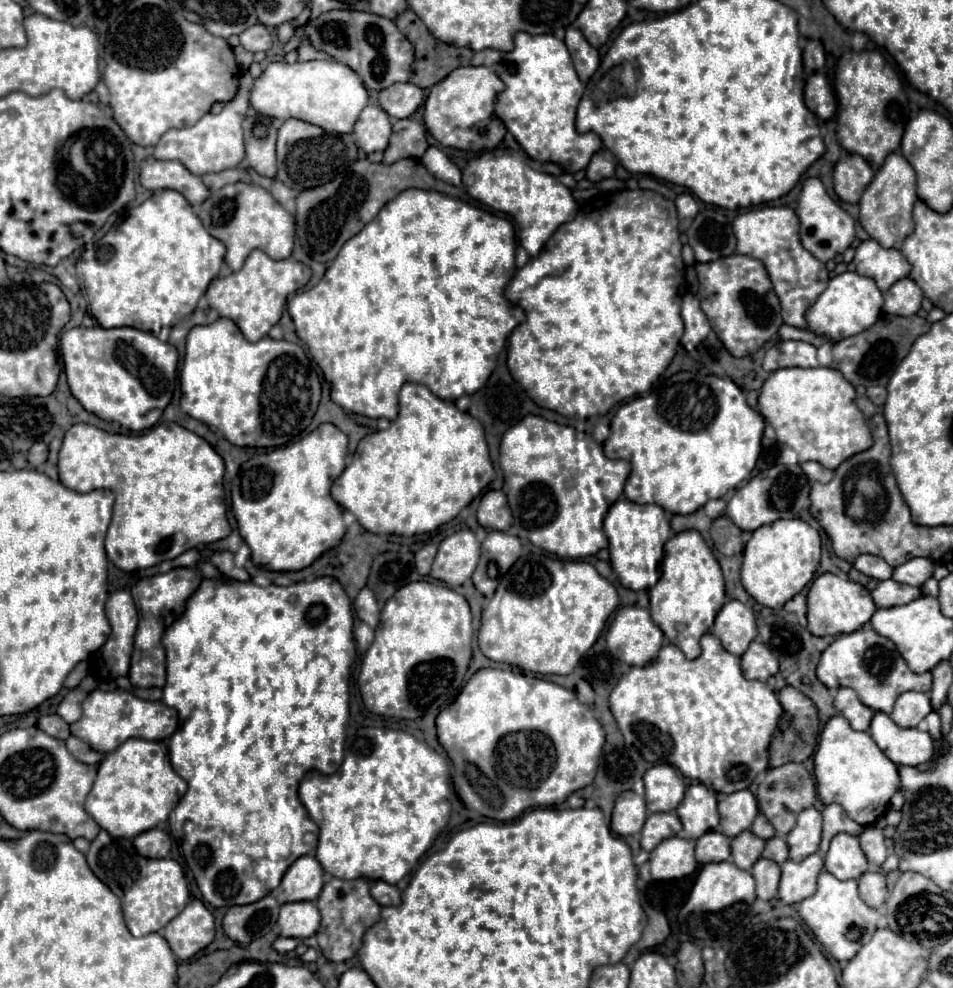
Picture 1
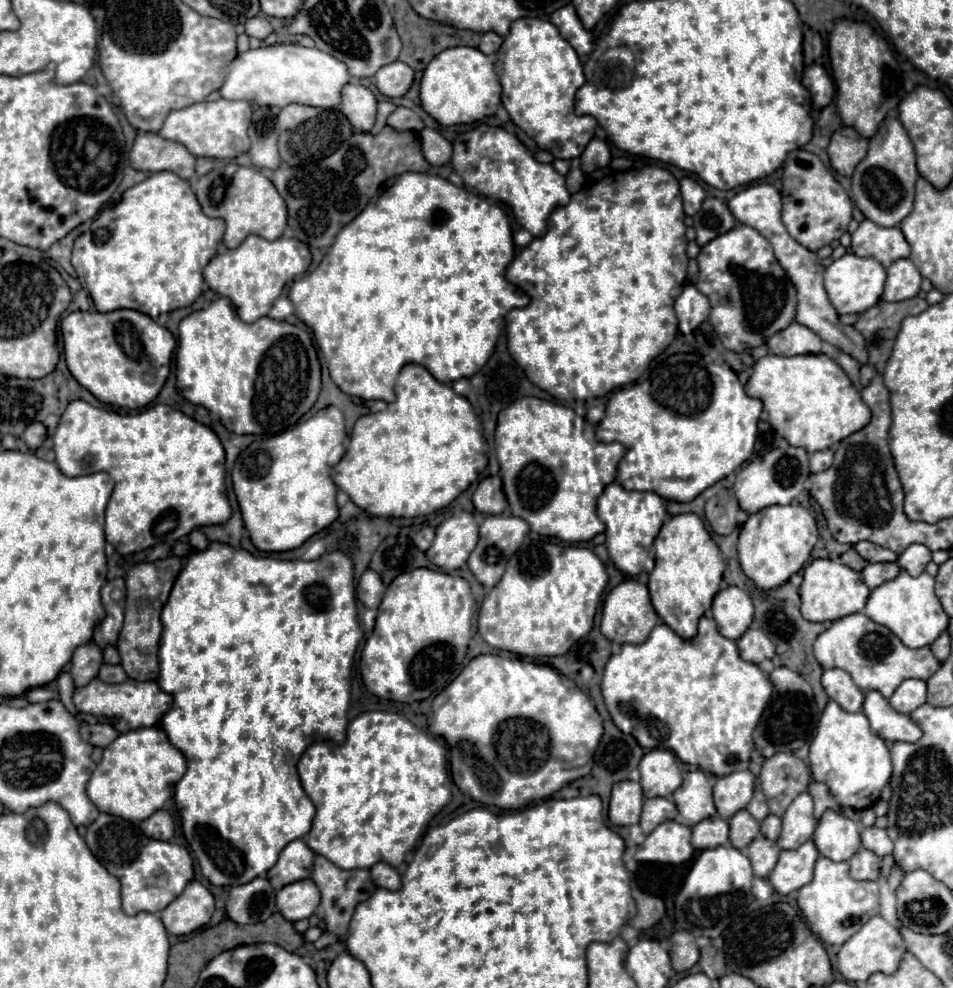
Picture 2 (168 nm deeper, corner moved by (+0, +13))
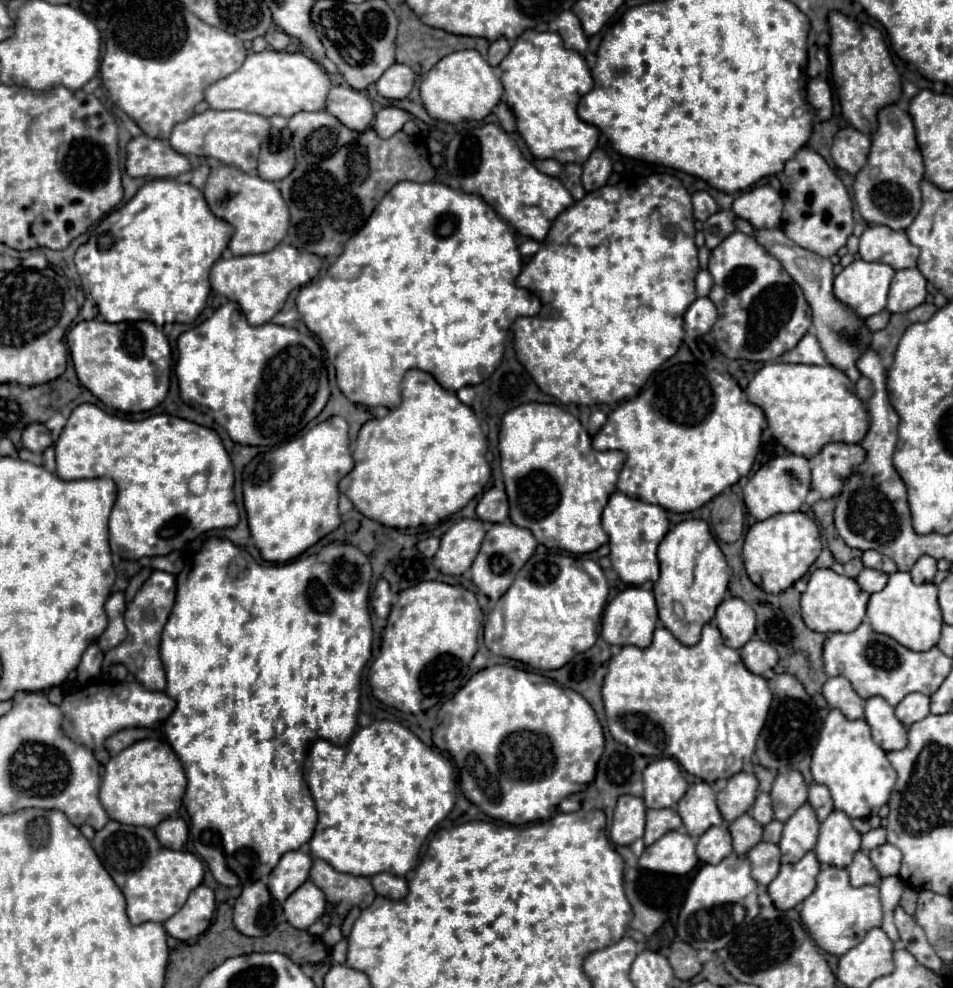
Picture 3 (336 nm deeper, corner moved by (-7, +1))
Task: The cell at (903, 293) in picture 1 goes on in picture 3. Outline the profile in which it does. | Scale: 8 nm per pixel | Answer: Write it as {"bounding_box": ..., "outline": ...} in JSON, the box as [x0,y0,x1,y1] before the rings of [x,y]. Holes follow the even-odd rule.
{"bounding_box":[889,268,925,312],"outline":[[[917,268],[897,270],[889,290],[889,312],[907,312],[925,302],[925,278]]]}

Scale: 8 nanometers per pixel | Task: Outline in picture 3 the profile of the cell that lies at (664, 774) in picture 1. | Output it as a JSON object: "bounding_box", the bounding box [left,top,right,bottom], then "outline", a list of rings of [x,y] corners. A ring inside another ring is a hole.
{"bounding_box":[643,758,687,808],"outline":[[[659,758],[643,770],[643,800],[647,808],[671,808],[687,792],[687,780],[681,774],[679,762]]]}

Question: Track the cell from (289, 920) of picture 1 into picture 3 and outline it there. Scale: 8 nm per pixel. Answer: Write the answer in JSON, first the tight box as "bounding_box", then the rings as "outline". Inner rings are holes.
{"bounding_box":[283,880,325,930],"outline":[[[307,880],[285,900],[283,912],[291,926],[307,930],[325,912],[325,894]]]}

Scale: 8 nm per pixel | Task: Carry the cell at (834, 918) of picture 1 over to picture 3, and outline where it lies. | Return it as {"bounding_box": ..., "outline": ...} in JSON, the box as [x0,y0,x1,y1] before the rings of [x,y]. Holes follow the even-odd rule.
{"bounding_box":[801,866,883,956],"outline":[[[837,866],[821,868],[817,876],[817,888],[809,898],[803,900],[801,908],[801,920],[813,940],[817,940],[817,946],[823,948],[827,954],[835,956],[841,956],[851,950],[851,946],[855,946],[855,942],[859,942],[859,938],[863,938],[867,930],[881,926],[881,916],[883,908],[879,900],[879,888],[875,884],[859,888],[851,886],[847,870]]]}

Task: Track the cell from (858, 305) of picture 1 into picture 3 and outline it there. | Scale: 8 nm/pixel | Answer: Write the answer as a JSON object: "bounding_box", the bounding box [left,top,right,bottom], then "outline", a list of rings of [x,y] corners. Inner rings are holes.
{"bounding_box":[835,260,895,318],"outline":[[[853,260],[835,276],[835,296],[861,318],[879,314],[887,306],[887,292],[895,270],[889,264]]]}

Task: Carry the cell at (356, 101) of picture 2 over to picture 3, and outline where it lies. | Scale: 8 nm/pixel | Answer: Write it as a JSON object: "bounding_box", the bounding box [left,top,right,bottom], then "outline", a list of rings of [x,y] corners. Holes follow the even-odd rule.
{"bounding_box":[325,84,375,132],"outline":[[[339,84],[331,86],[325,110],[355,132],[367,130],[375,116],[371,100],[363,92]]]}

